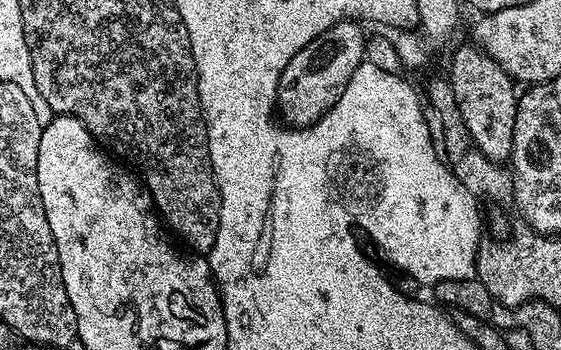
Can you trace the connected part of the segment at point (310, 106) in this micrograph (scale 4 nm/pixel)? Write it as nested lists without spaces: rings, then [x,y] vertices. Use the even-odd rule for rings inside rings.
[[[355,20],[339,21],[300,46],[298,55],[286,63],[278,83],[278,113],[289,126],[313,125],[324,117],[346,89],[351,76],[365,62],[366,33]]]

